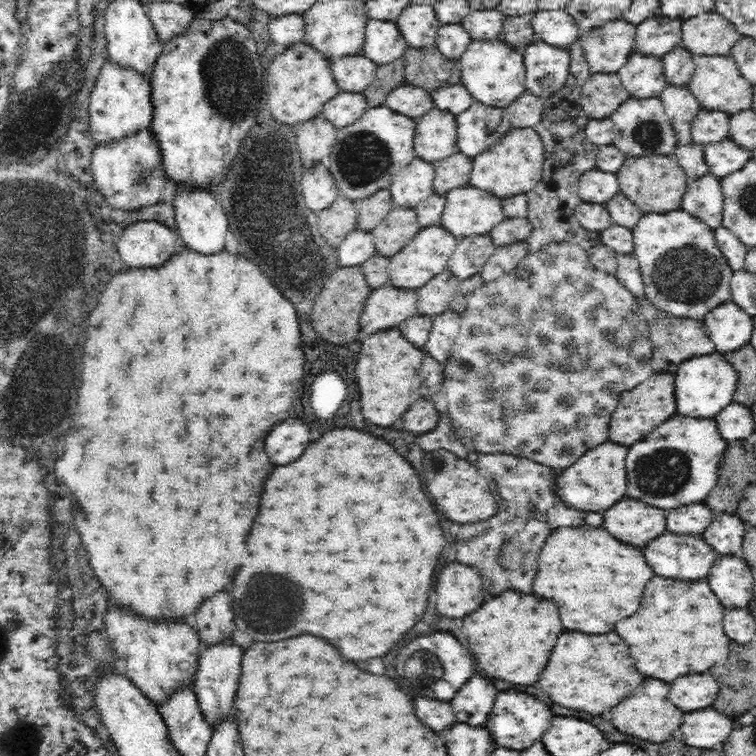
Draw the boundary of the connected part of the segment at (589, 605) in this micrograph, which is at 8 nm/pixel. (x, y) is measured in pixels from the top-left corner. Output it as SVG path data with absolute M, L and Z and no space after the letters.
M558 527L542 546L534 592L552 598L560 608L562 624L580 632L610 632L614 624L640 608L642 592L654 576L640 548L618 542L604 528Z

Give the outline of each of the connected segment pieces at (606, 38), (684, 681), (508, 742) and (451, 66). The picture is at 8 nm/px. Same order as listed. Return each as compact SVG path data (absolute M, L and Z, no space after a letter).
M622 18L579 36L592 73L613 73L625 65L636 49L637 26Z
M710 672L686 674L670 686L670 700L684 712L712 706L718 696L718 682Z
M506 690L506 692L500 692L496 697L494 706L487 718L489 723L487 729L490 731L492 740L497 742L497 746L521 752L521 750L529 749L534 742L541 740L546 728L550 728L552 718L554 718L552 710L546 708L546 704L540 702L538 698L534 698L532 694Z
M409 46L403 61L405 82L420 86L431 95L441 86L459 83L462 76L462 63L445 58L439 50L412 49Z

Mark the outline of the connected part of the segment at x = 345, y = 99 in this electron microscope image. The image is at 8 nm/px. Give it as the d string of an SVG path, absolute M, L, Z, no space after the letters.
M340 91L322 109L323 115L337 129L356 122L368 108L362 92Z

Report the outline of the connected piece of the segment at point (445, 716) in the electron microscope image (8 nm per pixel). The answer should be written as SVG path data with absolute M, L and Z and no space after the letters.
M418 696L416 698L416 714L418 718L428 724L432 730L442 733L456 724L456 717L451 701L440 701L434 697Z

